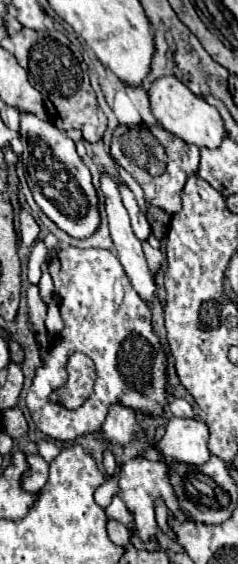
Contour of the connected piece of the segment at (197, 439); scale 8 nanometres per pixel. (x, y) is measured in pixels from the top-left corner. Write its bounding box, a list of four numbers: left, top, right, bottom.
[157,417,211,465]

